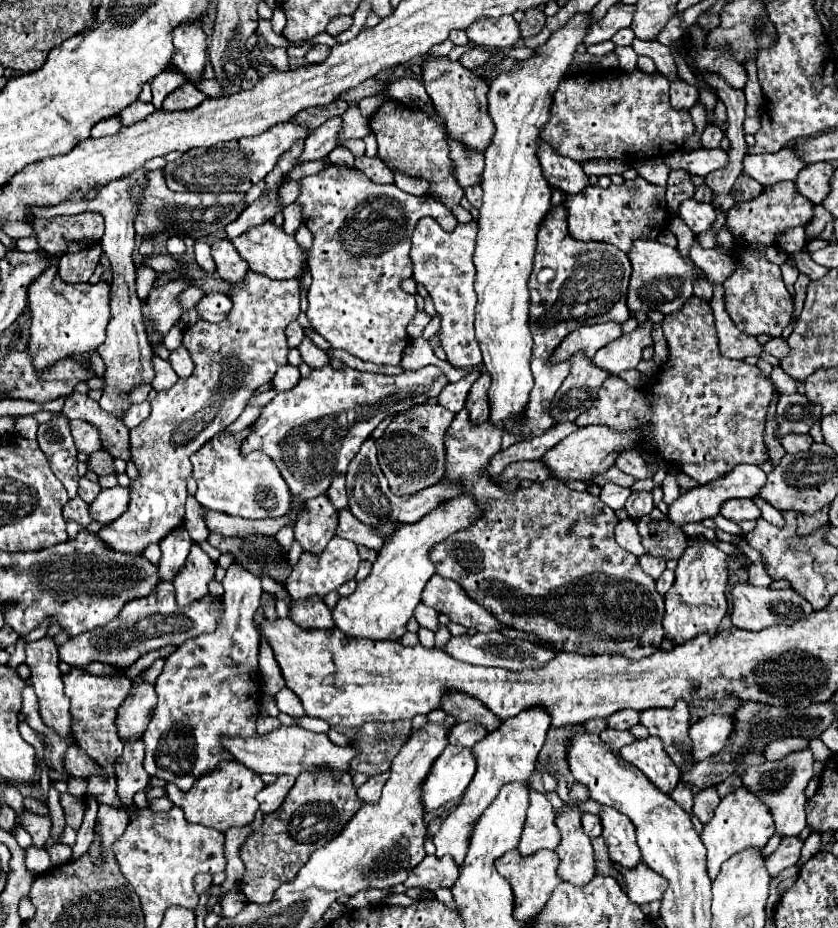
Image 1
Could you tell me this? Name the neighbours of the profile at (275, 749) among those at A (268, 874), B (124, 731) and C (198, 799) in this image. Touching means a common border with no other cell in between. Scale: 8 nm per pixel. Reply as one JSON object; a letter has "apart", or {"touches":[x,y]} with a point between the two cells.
{"A":{"touches":[323,767]},"B":"apart","C":{"touches":[247,766]}}

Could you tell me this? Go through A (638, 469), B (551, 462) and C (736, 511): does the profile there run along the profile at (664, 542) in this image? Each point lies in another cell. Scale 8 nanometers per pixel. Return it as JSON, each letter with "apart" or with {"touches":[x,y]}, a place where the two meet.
{"A":"apart","B":"apart","C":"apart"}

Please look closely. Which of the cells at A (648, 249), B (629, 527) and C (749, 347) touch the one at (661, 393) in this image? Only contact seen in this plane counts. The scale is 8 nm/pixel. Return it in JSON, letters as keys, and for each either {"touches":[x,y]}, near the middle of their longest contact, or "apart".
{"A":{"touches":[681,306]},"B":"apart","C":{"touches":[717,337]}}

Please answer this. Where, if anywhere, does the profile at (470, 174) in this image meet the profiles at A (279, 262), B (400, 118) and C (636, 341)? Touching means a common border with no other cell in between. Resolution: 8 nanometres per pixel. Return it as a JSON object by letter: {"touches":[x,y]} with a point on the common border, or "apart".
{"A":"apart","B":{"touches":[454,164]},"C":"apart"}

